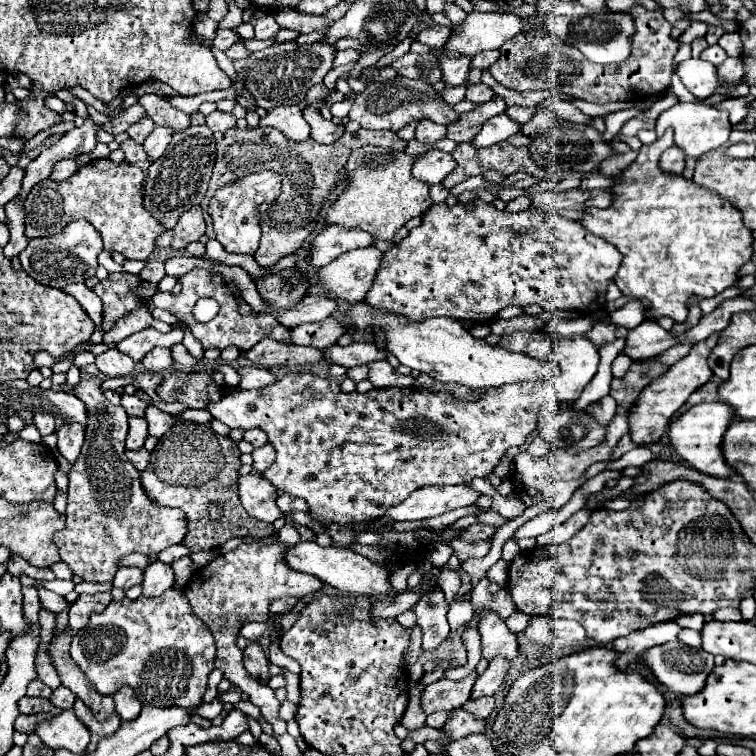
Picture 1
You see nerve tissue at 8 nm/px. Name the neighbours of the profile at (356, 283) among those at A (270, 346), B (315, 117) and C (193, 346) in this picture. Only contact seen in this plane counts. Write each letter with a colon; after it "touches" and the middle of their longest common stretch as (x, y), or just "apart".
A: apart
B: apart
C: apart

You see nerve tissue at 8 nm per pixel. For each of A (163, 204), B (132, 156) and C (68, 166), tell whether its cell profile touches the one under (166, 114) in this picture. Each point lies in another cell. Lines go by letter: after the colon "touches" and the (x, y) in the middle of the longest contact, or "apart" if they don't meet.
A: touches (182, 129)
B: apart
C: apart

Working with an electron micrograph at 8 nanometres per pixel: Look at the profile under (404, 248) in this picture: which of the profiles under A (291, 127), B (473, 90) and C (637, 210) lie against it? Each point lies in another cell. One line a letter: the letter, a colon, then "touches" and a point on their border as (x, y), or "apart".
A: apart
B: apart
C: touches (606, 241)

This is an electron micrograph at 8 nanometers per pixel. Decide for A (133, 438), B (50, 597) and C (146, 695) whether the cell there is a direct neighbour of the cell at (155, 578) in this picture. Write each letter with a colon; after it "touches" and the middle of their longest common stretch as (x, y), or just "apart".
A: apart
B: apart
C: touches (157, 596)

